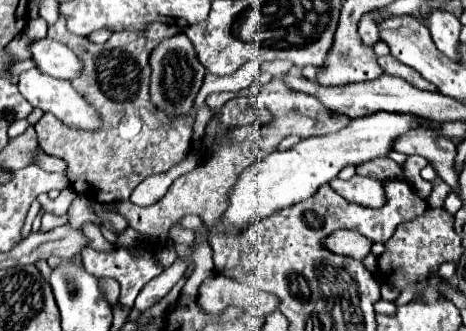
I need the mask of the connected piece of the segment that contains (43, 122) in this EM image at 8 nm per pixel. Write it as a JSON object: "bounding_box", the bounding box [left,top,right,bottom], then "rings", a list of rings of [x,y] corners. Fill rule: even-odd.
{"bounding_box":[36,17,194,203],"rings":[[[60,17],[54,25],[48,29],[48,37],[60,43],[66,43],[74,53],[84,61],[84,71],[78,81],[72,81],[74,87],[78,87],[78,93],[94,105],[102,117],[102,129],[98,133],[78,133],[74,129],[66,129],[66,125],[60,125],[60,121],[46,113],[38,123],[36,123],[36,133],[40,141],[40,149],[46,155],[60,157],[66,161],[66,177],[70,179],[70,187],[98,203],[114,203],[114,201],[126,201],[134,187],[144,181],[144,177],[164,173],[172,169],[174,165],[182,163],[190,155],[190,145],[192,145],[192,125],[194,117],[192,115],[178,115],[178,117],[168,117],[162,109],[158,109],[152,99],[150,99],[150,55],[152,51],[164,41],[174,35],[182,33],[182,29],[172,27],[172,25],[150,25],[150,29],[142,37],[130,37],[130,33],[114,33],[106,43],[94,45],[86,37],[72,35],[66,29],[66,19]]]}

